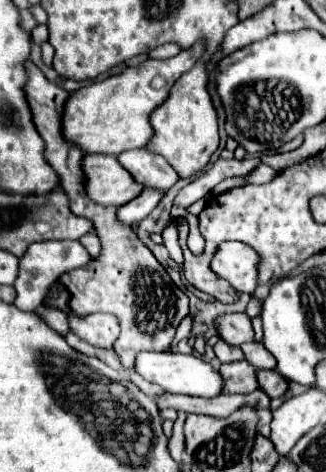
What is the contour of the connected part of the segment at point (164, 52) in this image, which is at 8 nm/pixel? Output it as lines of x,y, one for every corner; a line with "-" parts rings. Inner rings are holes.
167,43
167,45
161,45
161,47
153,49
153,51
149,51
149,57
151,57
151,59
169,59
169,57
173,57
173,55
177,55
177,53
181,53
181,51
183,51
183,49
181,49
179,45

